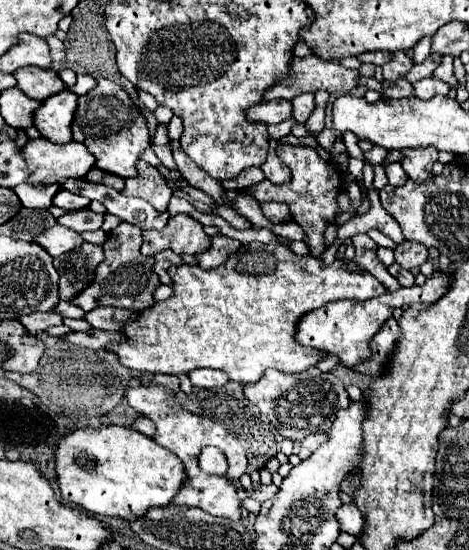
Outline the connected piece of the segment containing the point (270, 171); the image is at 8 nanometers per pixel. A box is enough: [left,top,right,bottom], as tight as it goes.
[261,139,291,184]

